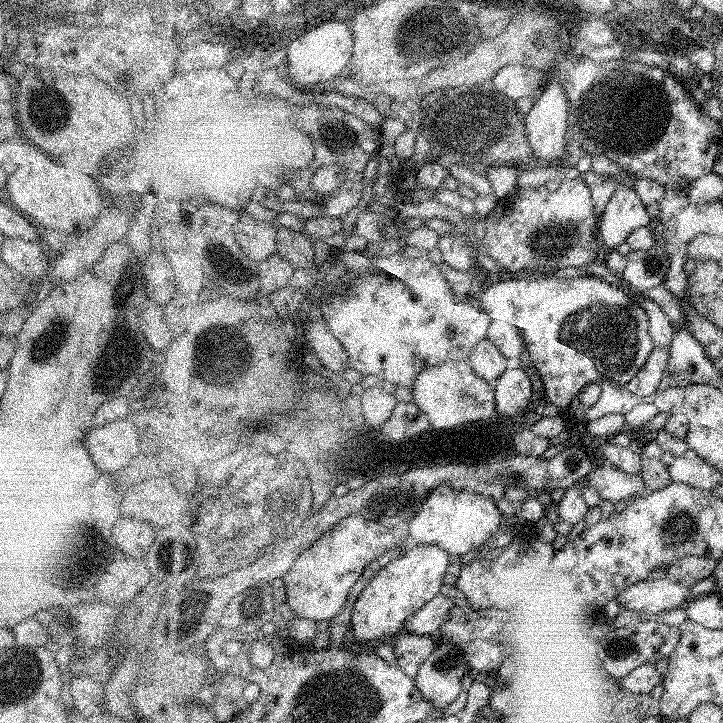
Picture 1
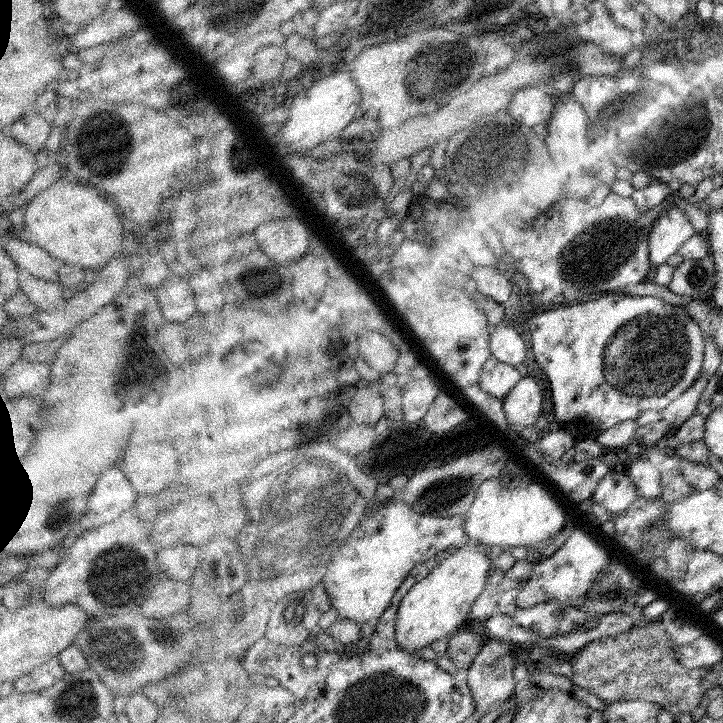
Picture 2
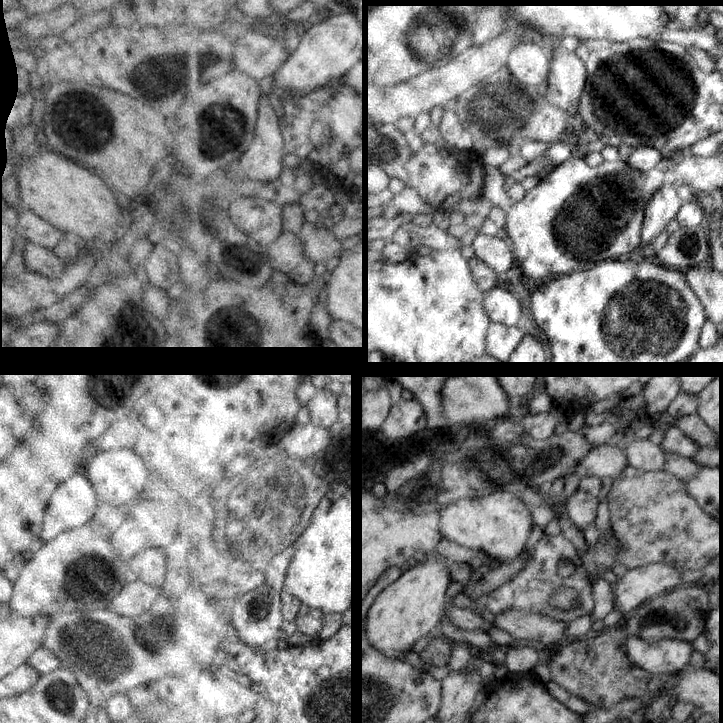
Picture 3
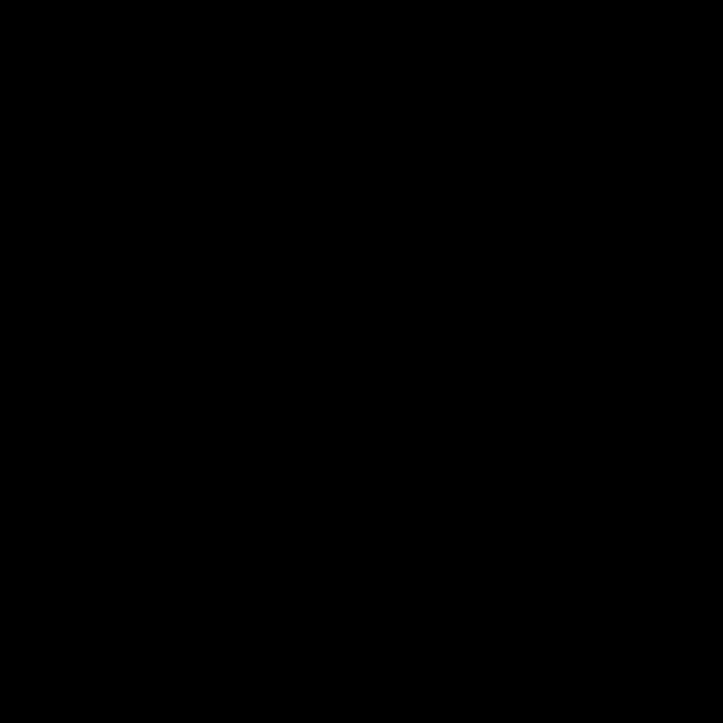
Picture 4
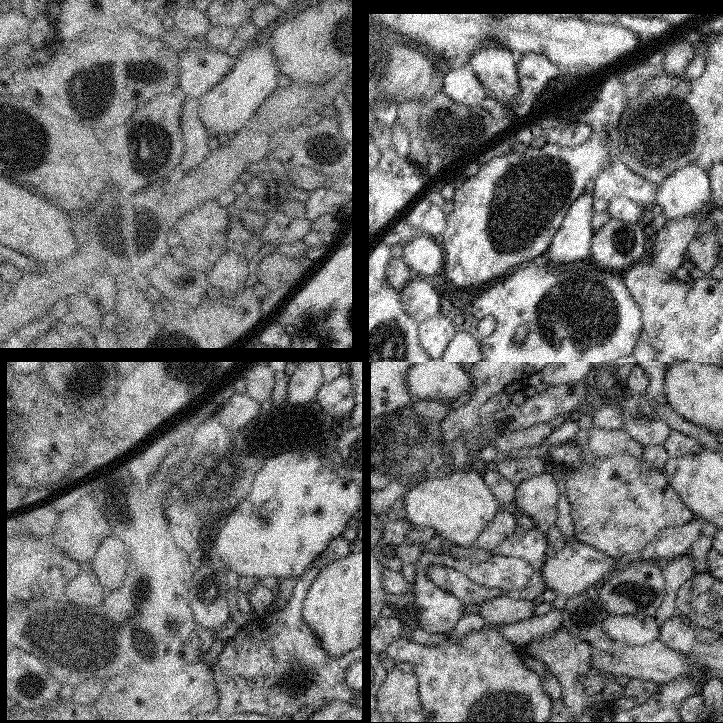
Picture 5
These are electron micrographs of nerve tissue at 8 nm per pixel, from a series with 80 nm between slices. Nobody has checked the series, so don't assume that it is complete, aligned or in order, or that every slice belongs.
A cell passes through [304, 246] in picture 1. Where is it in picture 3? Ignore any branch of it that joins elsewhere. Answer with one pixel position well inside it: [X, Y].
[321, 245]

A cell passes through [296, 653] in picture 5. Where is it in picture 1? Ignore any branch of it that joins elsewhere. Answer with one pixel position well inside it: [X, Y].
[329, 697]

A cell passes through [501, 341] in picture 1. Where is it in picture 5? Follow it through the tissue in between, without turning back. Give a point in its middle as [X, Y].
[422, 301]

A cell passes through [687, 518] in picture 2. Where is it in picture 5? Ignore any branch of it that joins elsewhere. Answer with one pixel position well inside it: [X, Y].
[707, 484]

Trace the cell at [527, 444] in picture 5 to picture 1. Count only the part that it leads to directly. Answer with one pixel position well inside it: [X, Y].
[613, 484]

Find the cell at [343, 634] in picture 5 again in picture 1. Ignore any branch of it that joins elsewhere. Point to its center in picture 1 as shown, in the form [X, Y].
[415, 578]

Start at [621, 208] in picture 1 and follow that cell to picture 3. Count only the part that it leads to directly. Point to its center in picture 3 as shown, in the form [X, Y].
[666, 206]

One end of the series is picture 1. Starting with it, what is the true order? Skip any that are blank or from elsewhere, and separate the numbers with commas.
1, 2, 3, 5

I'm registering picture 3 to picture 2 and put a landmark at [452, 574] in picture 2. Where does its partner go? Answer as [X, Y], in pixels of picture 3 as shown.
[426, 573]

